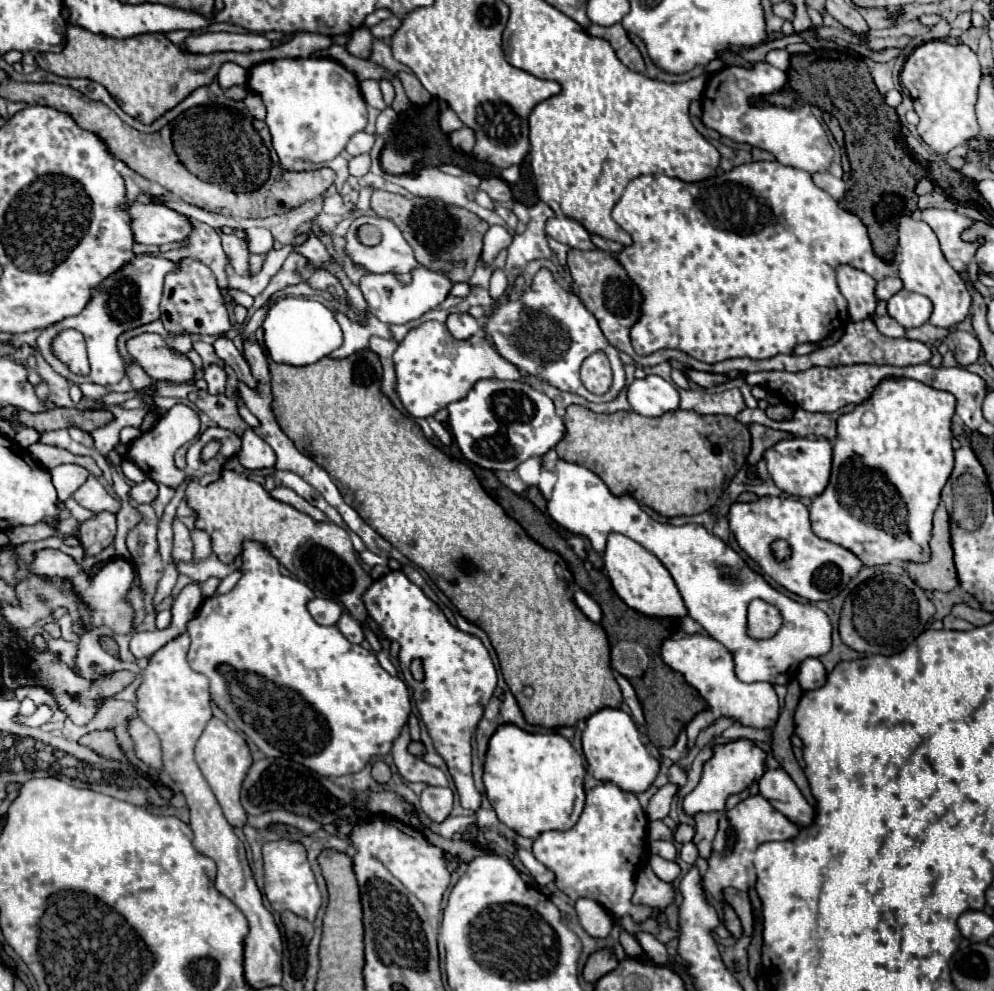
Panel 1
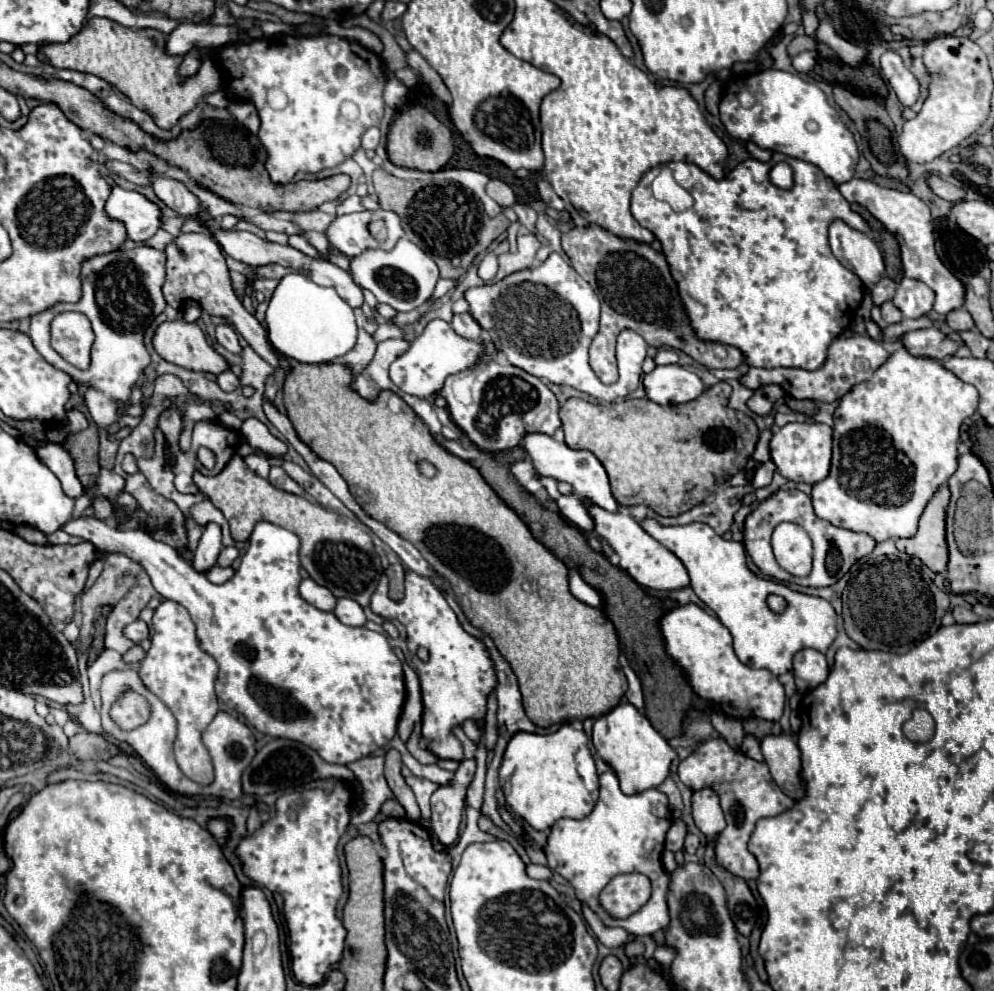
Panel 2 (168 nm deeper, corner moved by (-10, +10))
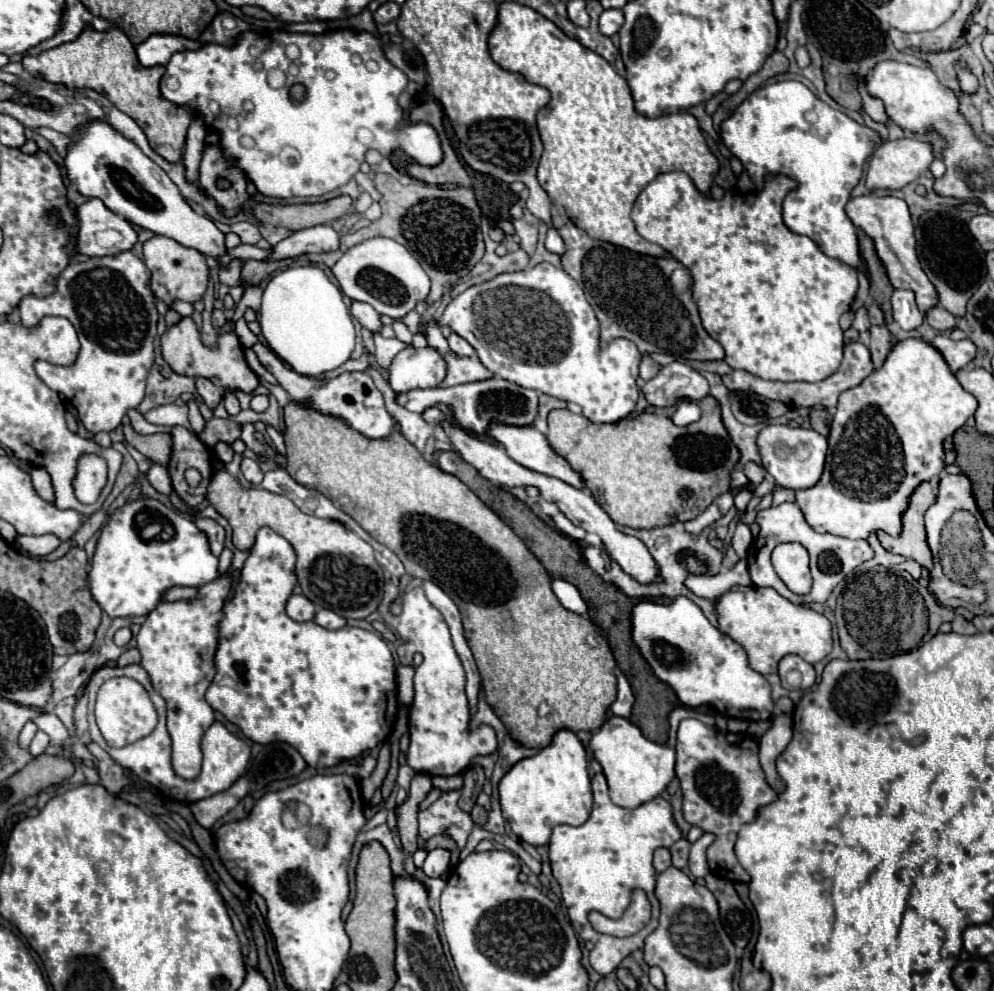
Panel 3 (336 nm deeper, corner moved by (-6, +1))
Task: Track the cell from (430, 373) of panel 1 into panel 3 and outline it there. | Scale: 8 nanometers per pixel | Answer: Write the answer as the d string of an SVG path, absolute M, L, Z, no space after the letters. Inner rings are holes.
M402 349L390 365L390 387L394 393L406 393L410 389L428 389L438 387L438 383L446 377L446 363L442 355L432 349Z

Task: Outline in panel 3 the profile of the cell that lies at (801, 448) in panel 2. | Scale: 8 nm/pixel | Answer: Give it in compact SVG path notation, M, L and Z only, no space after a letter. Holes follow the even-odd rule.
M768 425L758 433L756 439L762 467L776 479L780 487L786 489L808 489L814 487L822 475L824 459L826 459L826 437L816 433L814 429L788 427L788 425Z

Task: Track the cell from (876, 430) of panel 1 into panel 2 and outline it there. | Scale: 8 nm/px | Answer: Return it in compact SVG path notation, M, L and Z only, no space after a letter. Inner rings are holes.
M906 348L892 352L870 380L860 382L840 400L834 412L832 468L822 482L812 486L816 516L834 526L864 532L876 542L912 538L926 502L958 468L960 426L974 414L976 406L978 390L942 368L936 360L916 358Z

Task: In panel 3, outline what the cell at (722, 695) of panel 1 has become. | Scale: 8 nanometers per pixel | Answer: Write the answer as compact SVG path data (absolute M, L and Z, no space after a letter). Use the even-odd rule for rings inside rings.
M678 597L666 605L638 601L632 607L632 641L654 675L668 683L686 707L714 705L720 715L746 721L772 717L774 701L766 677L748 665L746 651L714 627L692 599Z

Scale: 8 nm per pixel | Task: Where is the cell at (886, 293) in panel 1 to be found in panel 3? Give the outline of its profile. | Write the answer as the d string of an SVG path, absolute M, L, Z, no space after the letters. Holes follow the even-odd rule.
M864 307L856 311L856 317L854 317L854 321L852 321L852 327L854 327L856 331L860 331L860 333L870 329L870 321L868 321L868 315L866 315L866 309L864 309Z

